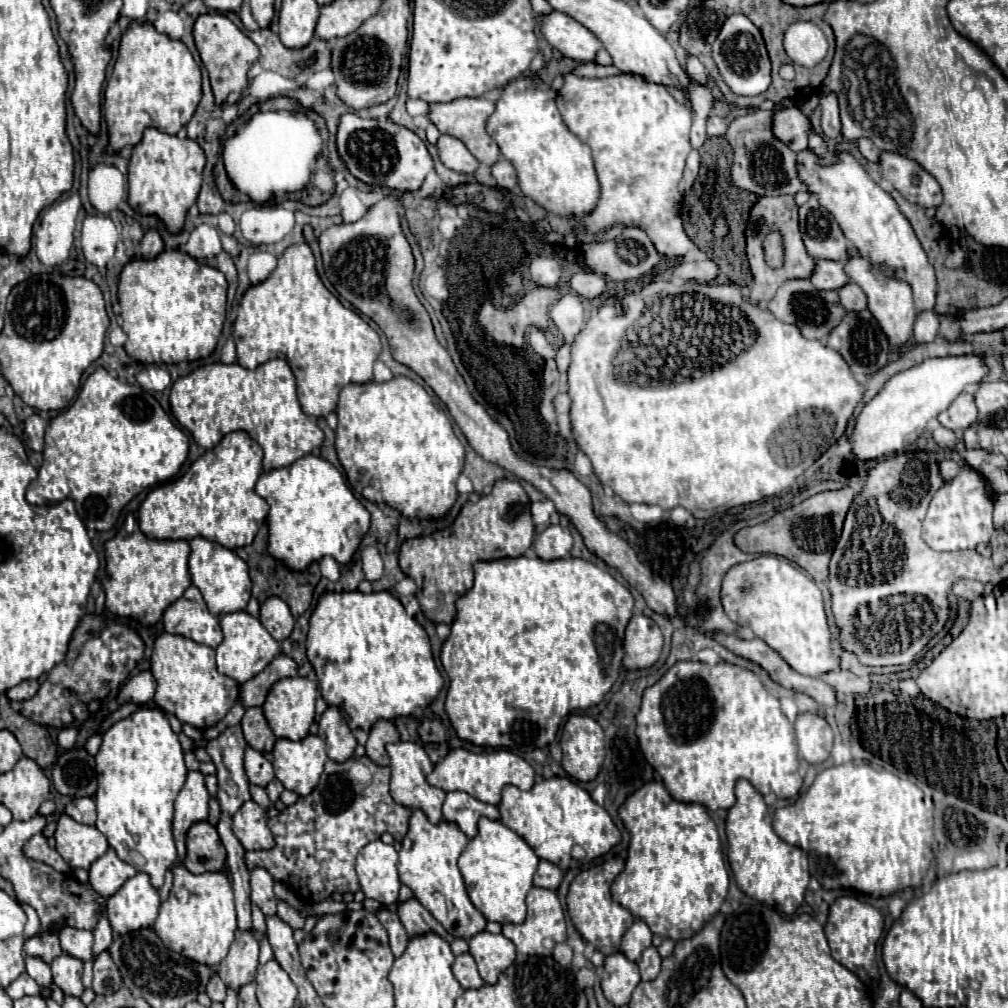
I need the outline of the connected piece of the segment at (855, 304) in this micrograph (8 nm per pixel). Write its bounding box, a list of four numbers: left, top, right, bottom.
[838,282,866,312]

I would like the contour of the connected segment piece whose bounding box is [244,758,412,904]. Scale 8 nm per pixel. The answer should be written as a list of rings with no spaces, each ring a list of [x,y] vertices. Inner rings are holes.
[[[350,758],[348,762],[336,764],[326,762],[318,786],[296,804],[268,820],[268,828],[274,834],[276,846],[272,850],[246,852],[244,862],[248,870],[264,868],[276,882],[286,884],[304,902],[324,902],[332,892],[358,892],[360,884],[354,872],[354,858],[362,846],[378,840],[384,832],[392,834],[394,840],[404,840],[408,822],[412,816],[410,808],[396,804],[388,792],[390,768],[376,766],[368,758]],[[354,762],[368,764],[372,774],[370,784],[362,784],[350,778]]]

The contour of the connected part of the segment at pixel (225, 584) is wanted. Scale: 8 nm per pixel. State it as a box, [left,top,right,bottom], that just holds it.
[188,538,252,616]

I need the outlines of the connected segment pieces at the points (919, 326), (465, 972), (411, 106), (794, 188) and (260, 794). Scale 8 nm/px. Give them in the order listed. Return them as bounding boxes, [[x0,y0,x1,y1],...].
[[914,312,938,344],[452,954,484,990],[406,100,428,116],[726,108,806,196],[250,784,270,810]]

